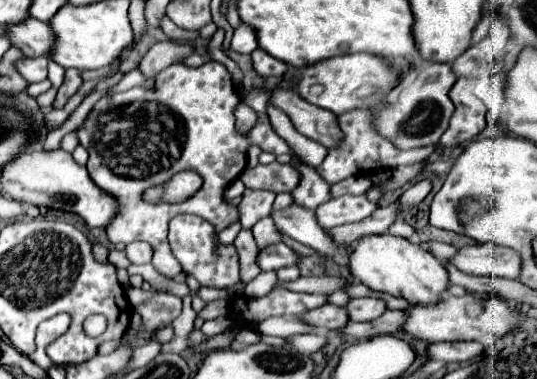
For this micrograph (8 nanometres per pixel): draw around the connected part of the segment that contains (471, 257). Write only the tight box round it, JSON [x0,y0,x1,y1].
[449,243,521,279]

